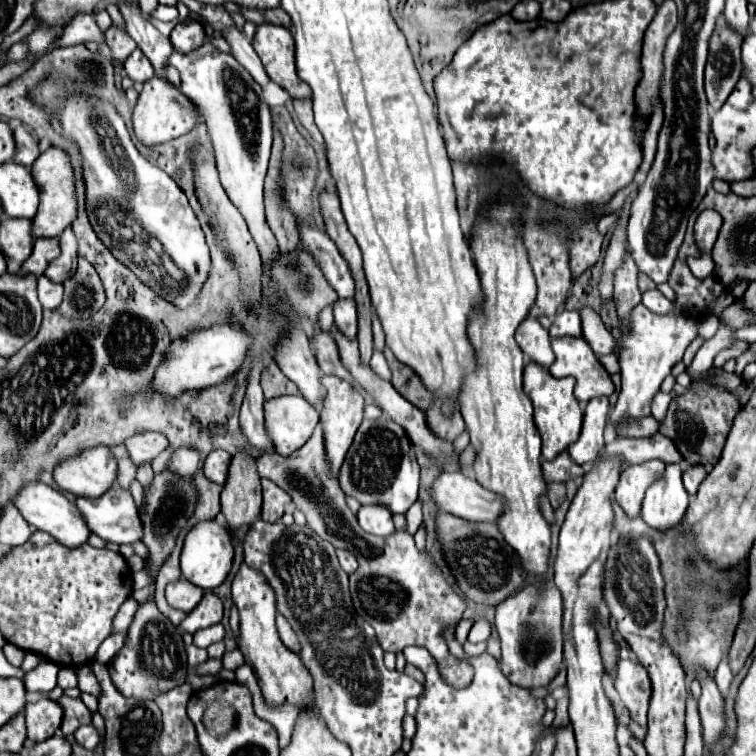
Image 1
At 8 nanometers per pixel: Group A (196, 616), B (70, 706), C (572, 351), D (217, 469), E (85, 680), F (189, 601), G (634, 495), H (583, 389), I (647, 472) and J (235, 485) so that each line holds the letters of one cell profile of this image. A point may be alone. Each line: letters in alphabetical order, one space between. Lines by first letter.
A
B
C H
D
E
F
G I
J

